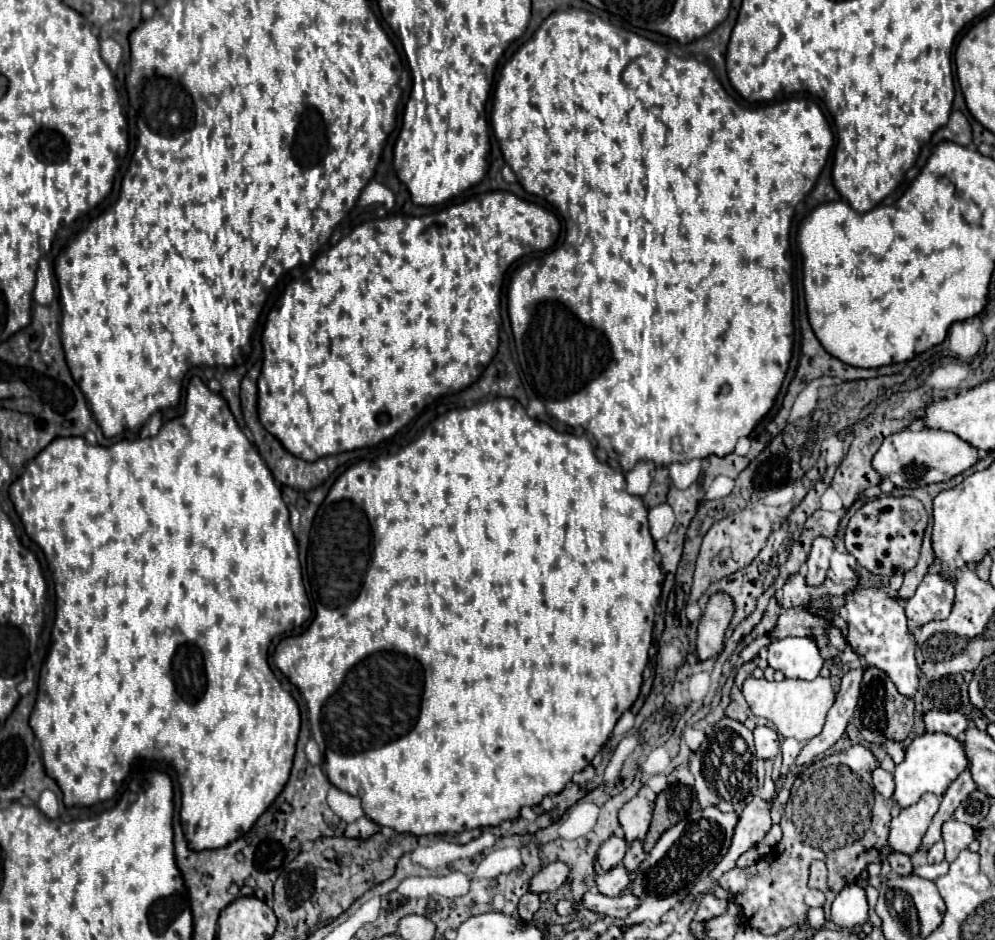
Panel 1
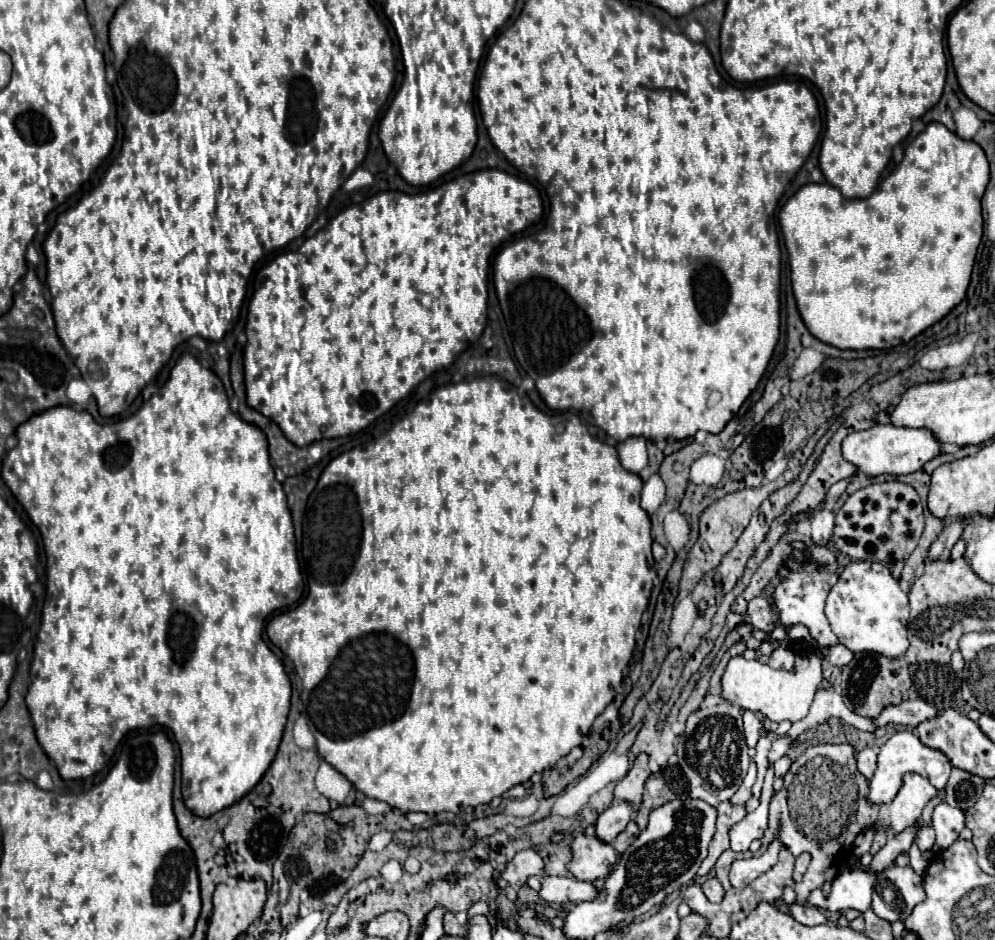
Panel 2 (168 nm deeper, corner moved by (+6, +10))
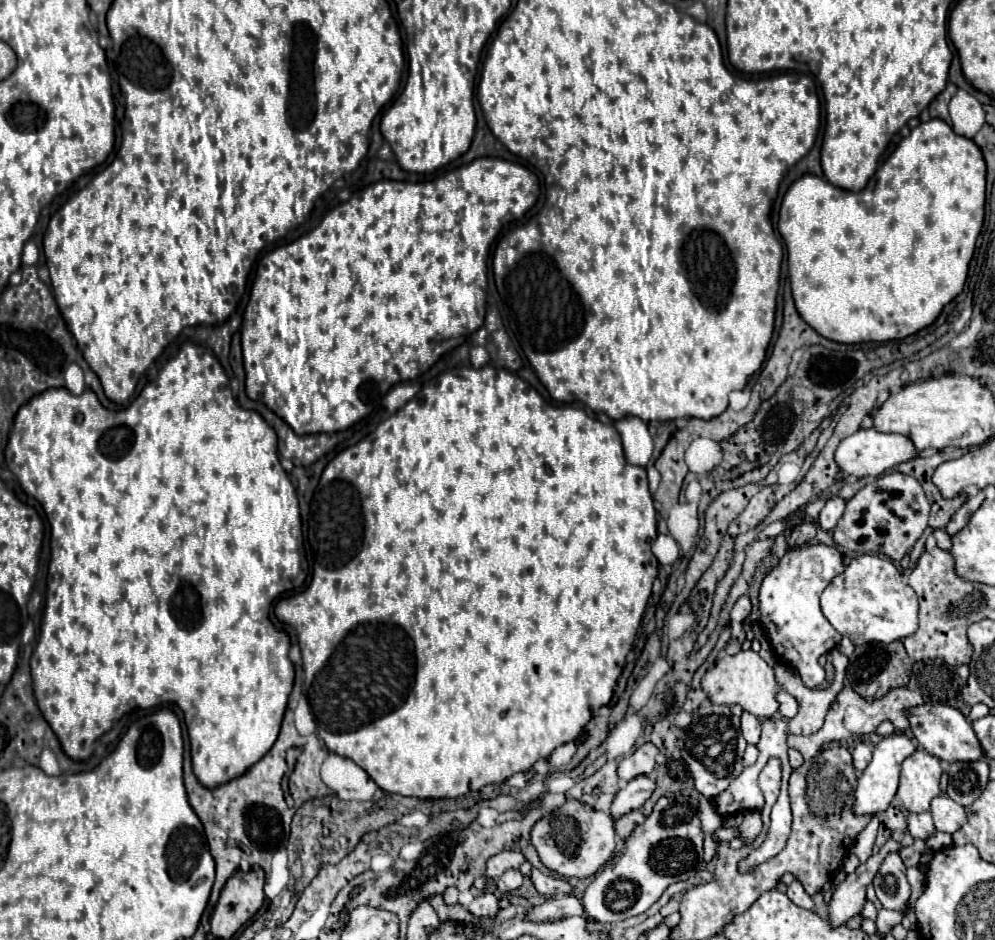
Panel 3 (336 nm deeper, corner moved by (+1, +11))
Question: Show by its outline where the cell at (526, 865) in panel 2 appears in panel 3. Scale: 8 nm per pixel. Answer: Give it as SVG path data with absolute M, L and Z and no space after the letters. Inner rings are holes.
M501 851L497 855L493 855L487 861L487 877L489 879L497 879L501 877L507 869L519 869L519 865L525 861L521 851Z

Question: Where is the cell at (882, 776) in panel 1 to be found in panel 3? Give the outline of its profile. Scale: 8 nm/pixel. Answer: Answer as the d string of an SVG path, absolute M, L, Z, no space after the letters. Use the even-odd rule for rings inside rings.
M857 743L855 749L851 751L851 755L853 755L853 765L855 765L857 773L861 773L869 765L869 761L873 757L873 747L867 745L867 743Z

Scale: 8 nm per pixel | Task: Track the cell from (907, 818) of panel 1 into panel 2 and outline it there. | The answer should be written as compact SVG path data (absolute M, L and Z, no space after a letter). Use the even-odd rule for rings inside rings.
M906 774L902 788L890 802L890 828L898 834L920 818L922 808L936 796L936 788L920 774Z

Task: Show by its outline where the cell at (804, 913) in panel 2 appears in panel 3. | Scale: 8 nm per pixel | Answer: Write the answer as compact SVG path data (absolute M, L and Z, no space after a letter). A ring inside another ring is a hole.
M793 881L789 887L787 887L787 897L797 905L797 907L801 907L801 909L809 909L809 911L813 911L813 899L805 893L805 889L801 887L801 883L799 881Z

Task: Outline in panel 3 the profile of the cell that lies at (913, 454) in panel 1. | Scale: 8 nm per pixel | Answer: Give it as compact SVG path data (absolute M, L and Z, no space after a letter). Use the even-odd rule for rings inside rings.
M859 429L857 433L845 437L835 451L835 461L839 469L855 477L867 477L867 475L879 477L887 469L893 469L899 463L905 463L913 457L917 457L917 449L909 437L899 435L899 433L881 433L875 429Z

